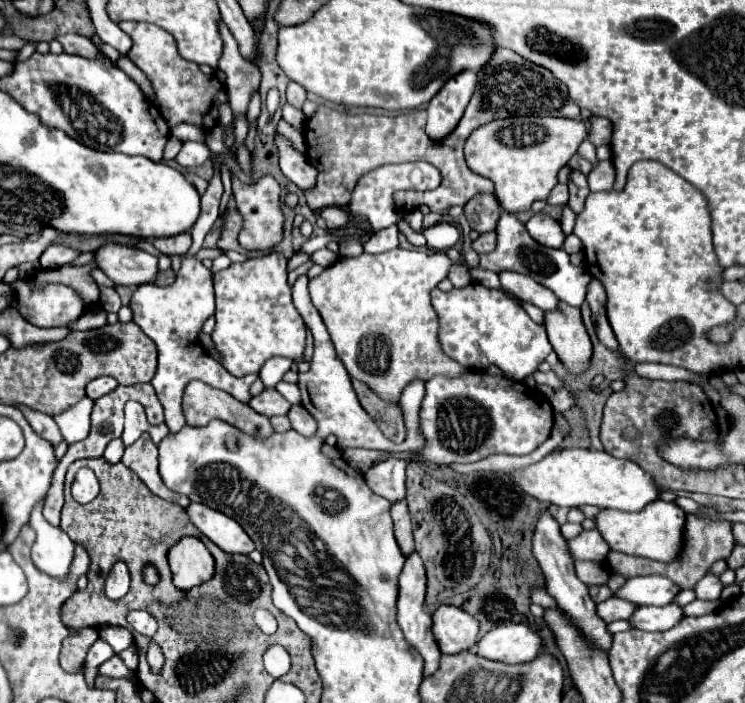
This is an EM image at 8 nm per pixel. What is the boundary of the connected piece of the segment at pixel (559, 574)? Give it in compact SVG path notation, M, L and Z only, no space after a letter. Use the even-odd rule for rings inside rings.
M542 510L540 514L540 520L536 524L536 530L534 530L534 536L532 536L532 552L544 572L544 578L546 578L546 590L550 592L550 596L556 600L558 608L562 608L562 612L580 628L582 634L586 634L596 648L604 650L604 652L610 652L612 648L612 632L608 630L608 624L604 620L598 618L596 614L596 604L590 600L590 594L588 594L588 586L584 582L578 580L576 572L574 572L574 560L572 560L572 554L568 554L568 542L566 538L560 534L560 524L556 522L556 518L550 514L550 510Z

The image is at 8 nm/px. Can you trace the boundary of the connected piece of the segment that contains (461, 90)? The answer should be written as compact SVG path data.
M460 72L460 76L452 76L452 80L448 80L448 84L444 84L444 88L428 102L426 134L432 140L442 140L456 128L470 102L474 86L476 72Z

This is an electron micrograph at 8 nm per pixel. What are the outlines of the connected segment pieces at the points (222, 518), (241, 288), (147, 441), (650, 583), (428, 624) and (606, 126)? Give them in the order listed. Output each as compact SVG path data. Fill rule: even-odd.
M192 502L186 508L186 512L192 524L224 552L250 554L254 550L254 542L250 540L250 536L242 530L242 526L236 520L228 518L226 514L198 502Z
M270 252L260 258L230 264L230 268L214 274L216 326L210 336L220 354L220 364L234 376L260 372L262 364L272 356L298 360L304 352L307 328L292 302L286 264L288 260L282 254Z
M144 432L134 444L126 446L121 462L138 474L138 478L150 488L152 494L156 494L168 502L180 504L182 508L186 508L190 504L188 496L180 496L172 490L164 488L164 482L160 480L160 472L158 472L158 448L152 442L148 432Z
M636 576L628 578L624 588L616 592L618 598L634 602L636 606L666 606L676 598L680 586L664 576Z
M412 552L406 558L404 570L398 578L398 614L396 620L404 632L404 638L408 640L408 644L412 644L422 656L424 656L424 676L430 676L438 670L440 664L440 648L434 640L432 634L432 616L428 612L424 612L424 598L426 598L426 572L424 572L424 562L420 560L418 552Z
M592 116L590 122L592 122L592 126L590 126L588 140L594 146L610 144L612 142L612 122L608 118L600 118L600 116Z

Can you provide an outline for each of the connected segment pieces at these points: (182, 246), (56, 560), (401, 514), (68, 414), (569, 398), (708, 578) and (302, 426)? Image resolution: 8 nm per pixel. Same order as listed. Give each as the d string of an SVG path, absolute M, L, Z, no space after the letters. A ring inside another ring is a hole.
M188 232L180 234L180 236L170 236L170 238L160 238L160 240L154 240L154 246L162 252L162 254L186 254L188 248L192 244L192 236Z
M42 502L32 510L30 522L36 530L36 542L32 546L32 560L38 570L48 572L54 578L64 578L74 558L74 544L66 532L48 524L42 516Z
M406 498L392 504L392 520L394 520L394 534L402 548L402 552L408 556L414 550L414 538L412 538L412 516L408 512Z
M82 398L76 406L68 408L66 412L54 416L56 424L60 426L60 432L68 444L80 442L90 432L90 414L92 414L92 398Z
M565 388L555 391L549 402L555 413L564 413L575 405L573 393Z
M709 573L696 584L694 590L700 600L716 600L720 598L722 588L724 586L719 577Z
M296 404L290 408L288 412L288 418L290 418L290 424L296 432L305 437L311 437L317 430L317 423L310 415L310 412L302 406L302 404Z

